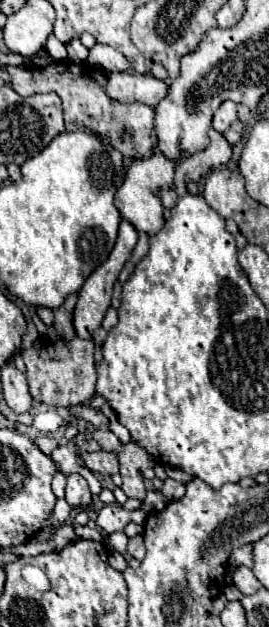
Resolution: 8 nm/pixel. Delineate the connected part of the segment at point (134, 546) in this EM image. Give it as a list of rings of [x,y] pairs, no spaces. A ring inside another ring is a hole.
[[[138,534],[129,539],[127,552],[139,561],[142,561],[144,559],[146,555],[146,549],[141,534]]]

